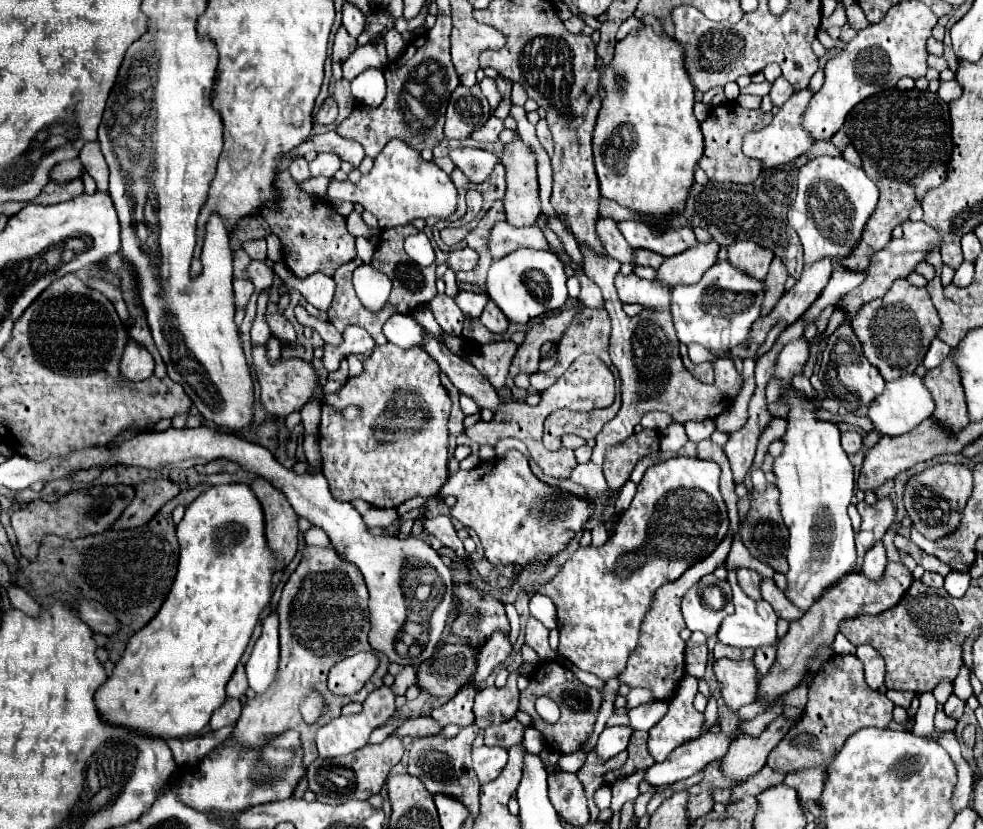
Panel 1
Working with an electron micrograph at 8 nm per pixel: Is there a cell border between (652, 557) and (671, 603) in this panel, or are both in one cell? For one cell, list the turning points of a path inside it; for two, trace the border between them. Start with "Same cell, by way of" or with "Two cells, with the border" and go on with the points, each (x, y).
Two cells, with the border (637, 646), (640, 625), (650, 608), (655, 592), (665, 584), (678, 580), (689, 568), (694, 567), (695, 564), (698, 564), (710, 555)

